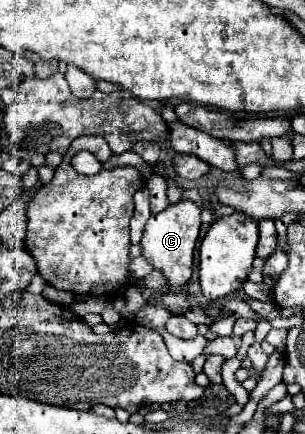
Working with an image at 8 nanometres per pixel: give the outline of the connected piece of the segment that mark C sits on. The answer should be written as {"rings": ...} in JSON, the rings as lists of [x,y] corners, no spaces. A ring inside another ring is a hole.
{"rings":[[[180,200],[176,204],[170,204],[166,210],[156,212],[150,216],[144,228],[142,236],[142,254],[148,258],[148,262],[164,272],[170,286],[182,286],[192,276],[192,260],[194,260],[194,248],[200,234],[200,206],[192,200]]]}

